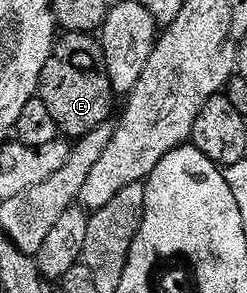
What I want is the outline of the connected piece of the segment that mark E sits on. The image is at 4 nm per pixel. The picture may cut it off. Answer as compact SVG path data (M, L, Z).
M63 32L54 42L54 49L50 52L48 63L44 63L38 84L37 96L48 106L48 111L52 111L59 134L70 139L96 131L96 127L107 124L115 116L116 94L112 79L108 79L102 42L97 36L90 36L89 32Z

